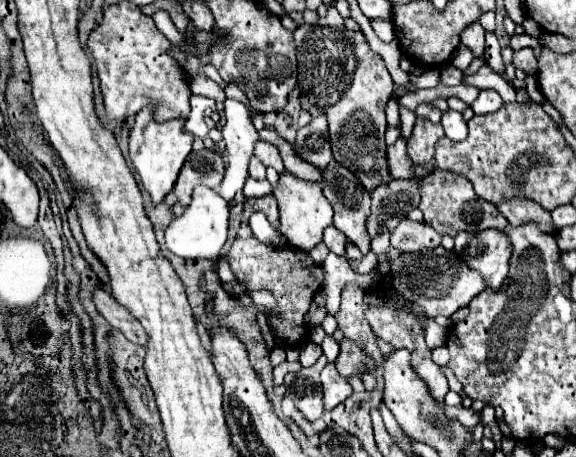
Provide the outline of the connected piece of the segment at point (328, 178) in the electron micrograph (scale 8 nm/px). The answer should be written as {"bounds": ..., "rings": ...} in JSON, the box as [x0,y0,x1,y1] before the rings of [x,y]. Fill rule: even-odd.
{"bounds":[322,162,370,254],"rings":[[[332,162],[328,164],[324,170],[322,170],[322,192],[324,196],[328,198],[328,202],[332,204],[334,208],[334,226],[344,232],[358,248],[362,254],[368,254],[368,234],[366,234],[366,216],[370,214],[370,194],[364,190],[364,186],[360,184],[360,180],[350,172],[346,170],[344,166]]]}

